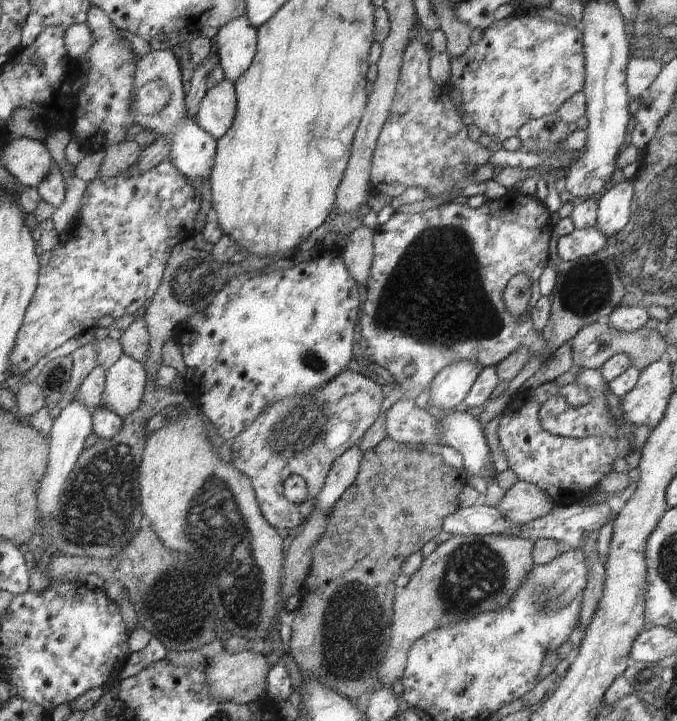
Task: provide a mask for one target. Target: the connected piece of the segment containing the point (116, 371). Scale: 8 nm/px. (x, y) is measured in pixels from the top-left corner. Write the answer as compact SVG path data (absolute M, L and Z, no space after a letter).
M122 355L107 370L99 406L115 412L121 419L131 415L142 404L146 381L144 364Z

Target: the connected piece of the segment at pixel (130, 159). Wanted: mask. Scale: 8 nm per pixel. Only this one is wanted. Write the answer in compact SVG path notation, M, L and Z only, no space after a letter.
M130 139L107 146L104 150L105 157L100 165L98 178L115 177L119 172L132 168L137 162L141 150L141 146Z

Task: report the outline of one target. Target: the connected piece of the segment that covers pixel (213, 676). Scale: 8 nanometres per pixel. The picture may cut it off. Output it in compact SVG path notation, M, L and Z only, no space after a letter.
M252 649L242 651L240 653L225 653L220 659L209 660L207 671L205 672L205 679L211 695L217 698L217 701L232 701L246 705L248 702L252 705L252 700L260 700L262 695L266 694L267 676L270 672L271 666L264 653L256 653Z

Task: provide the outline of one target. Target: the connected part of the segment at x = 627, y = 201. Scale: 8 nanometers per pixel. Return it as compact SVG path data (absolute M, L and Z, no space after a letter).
M632 182L610 184L597 197L597 221L594 228L608 238L618 234L630 220L631 202L635 193Z

